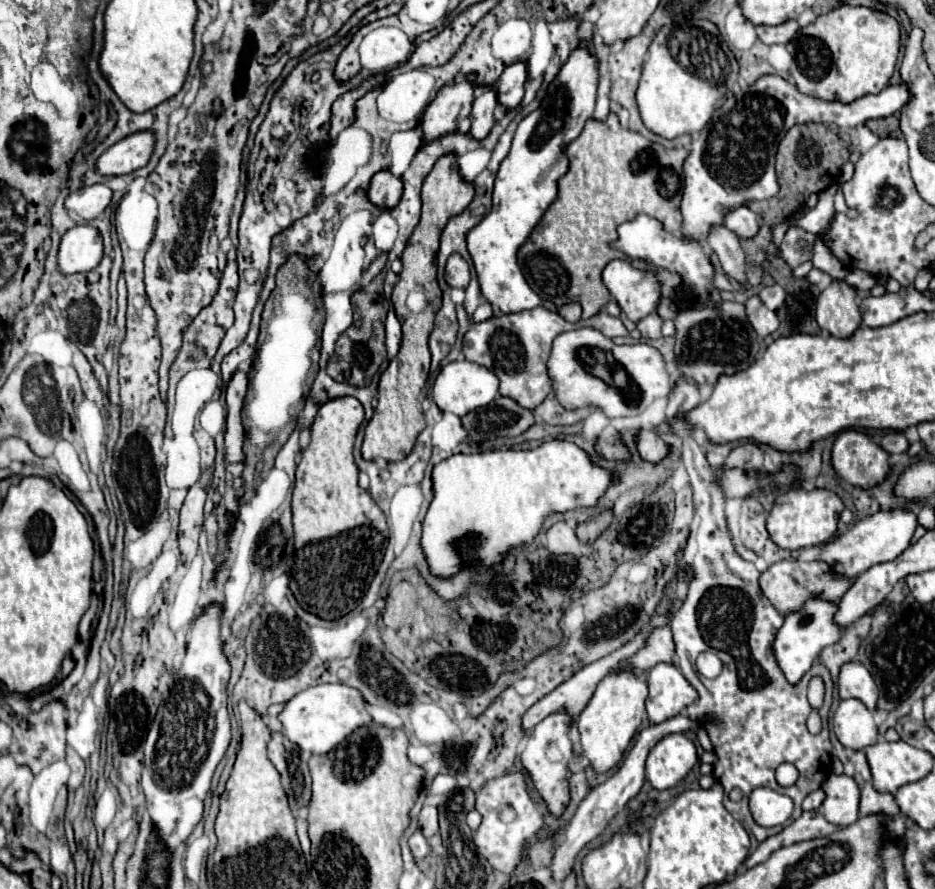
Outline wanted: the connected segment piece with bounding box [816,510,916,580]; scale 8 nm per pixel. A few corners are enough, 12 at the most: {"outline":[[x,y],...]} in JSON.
{"outline":[[876,512],[816,560],[852,580],[910,546],[916,514]]}

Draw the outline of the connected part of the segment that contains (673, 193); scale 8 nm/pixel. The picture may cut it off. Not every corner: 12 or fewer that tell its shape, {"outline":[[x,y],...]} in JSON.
{"outline":[[588,120],[518,264],[598,314],[610,244],[646,214],[678,234],[684,148]]}

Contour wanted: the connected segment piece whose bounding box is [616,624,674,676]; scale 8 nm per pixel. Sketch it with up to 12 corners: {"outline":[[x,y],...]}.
{"outline":[[670,624],[650,632],[646,644],[616,670],[644,676],[658,662],[672,662]]}

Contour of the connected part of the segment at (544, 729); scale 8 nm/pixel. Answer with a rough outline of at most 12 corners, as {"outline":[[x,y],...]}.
{"outline":[[550,714],[528,734],[522,766],[554,818],[570,802],[572,718]]}

